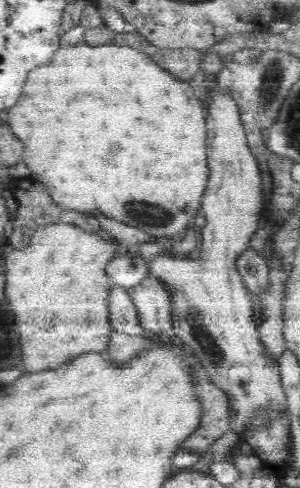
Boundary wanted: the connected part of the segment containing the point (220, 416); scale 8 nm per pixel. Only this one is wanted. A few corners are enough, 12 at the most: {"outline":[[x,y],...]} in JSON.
{"outline":[[202,374],[197,393],[205,405],[201,427],[182,447],[206,452],[231,429],[227,393]]}

